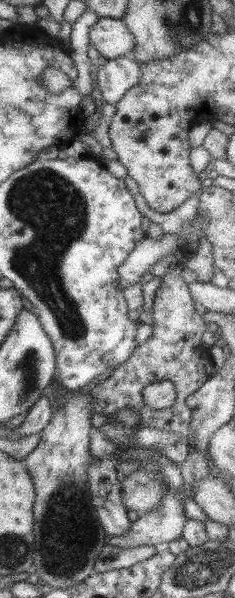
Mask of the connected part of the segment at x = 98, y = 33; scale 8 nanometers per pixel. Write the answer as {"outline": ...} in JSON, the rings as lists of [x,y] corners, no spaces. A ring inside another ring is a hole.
{"outline":[[[102,17],[91,28],[89,42],[108,59],[131,55],[137,43],[122,19]]]}

